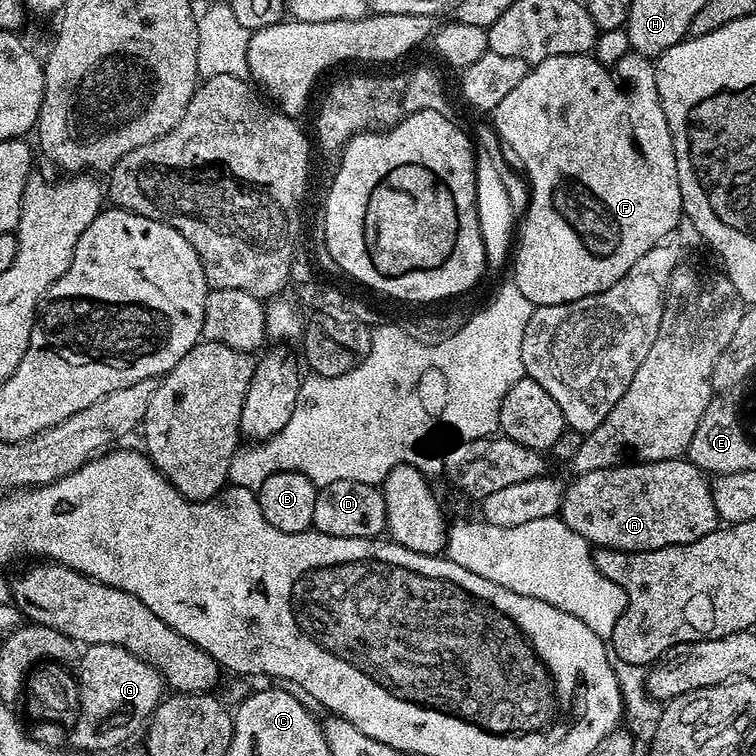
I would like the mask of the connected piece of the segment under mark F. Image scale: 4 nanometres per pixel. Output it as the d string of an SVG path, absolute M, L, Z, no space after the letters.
M630 51L622 57L617 64L608 67L600 64L592 54L583 56L555 56L546 58L541 64L529 67L526 78L498 102L498 106L490 113L492 127L499 136L500 143L511 155L516 155L515 163L522 169L530 190L529 206L522 217L522 223L518 228L518 243L514 248L514 259L510 269L514 275L514 283L522 294L533 306L541 304L569 304L578 298L586 298L590 294L598 294L614 282L618 282L658 242L658 238L666 238L666 234L677 231L682 224L684 216L684 203L682 202L682 190L678 182L678 166L674 158L674 146L670 126L666 122L666 114L662 110L662 102L658 98L658 82L656 81L656 65L647 56L639 56L637 52Z

